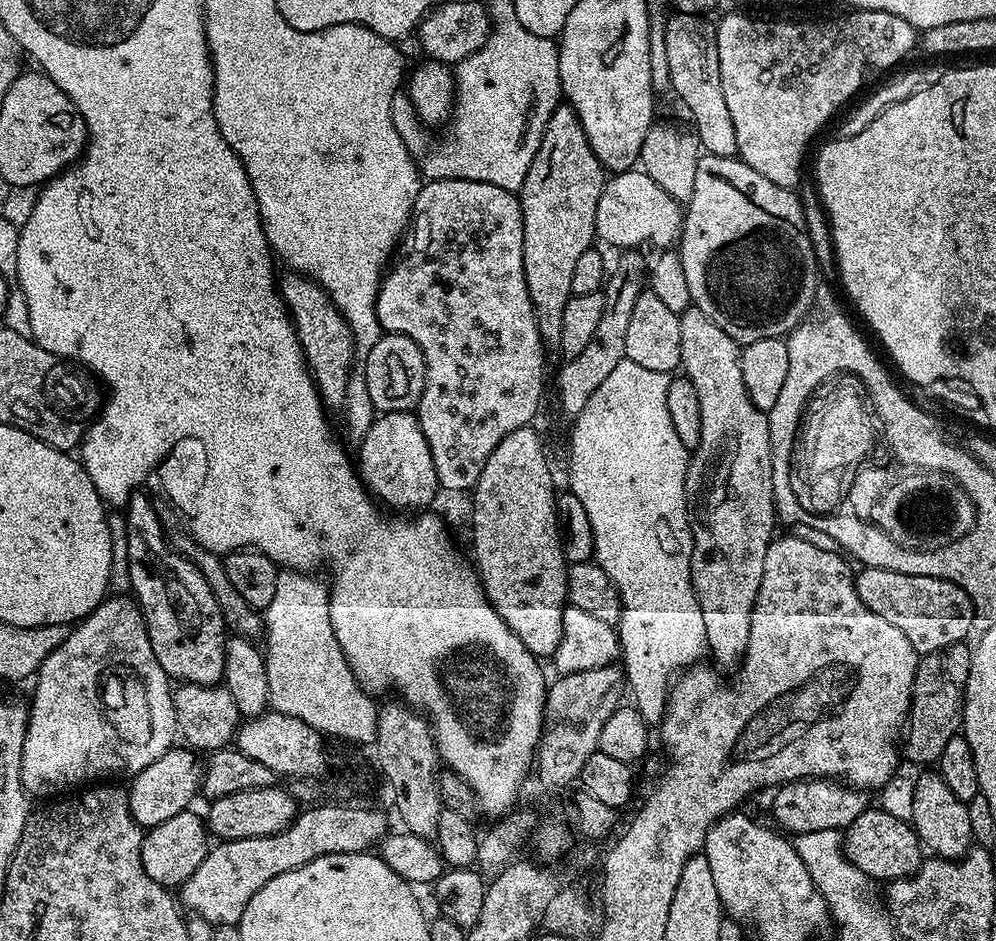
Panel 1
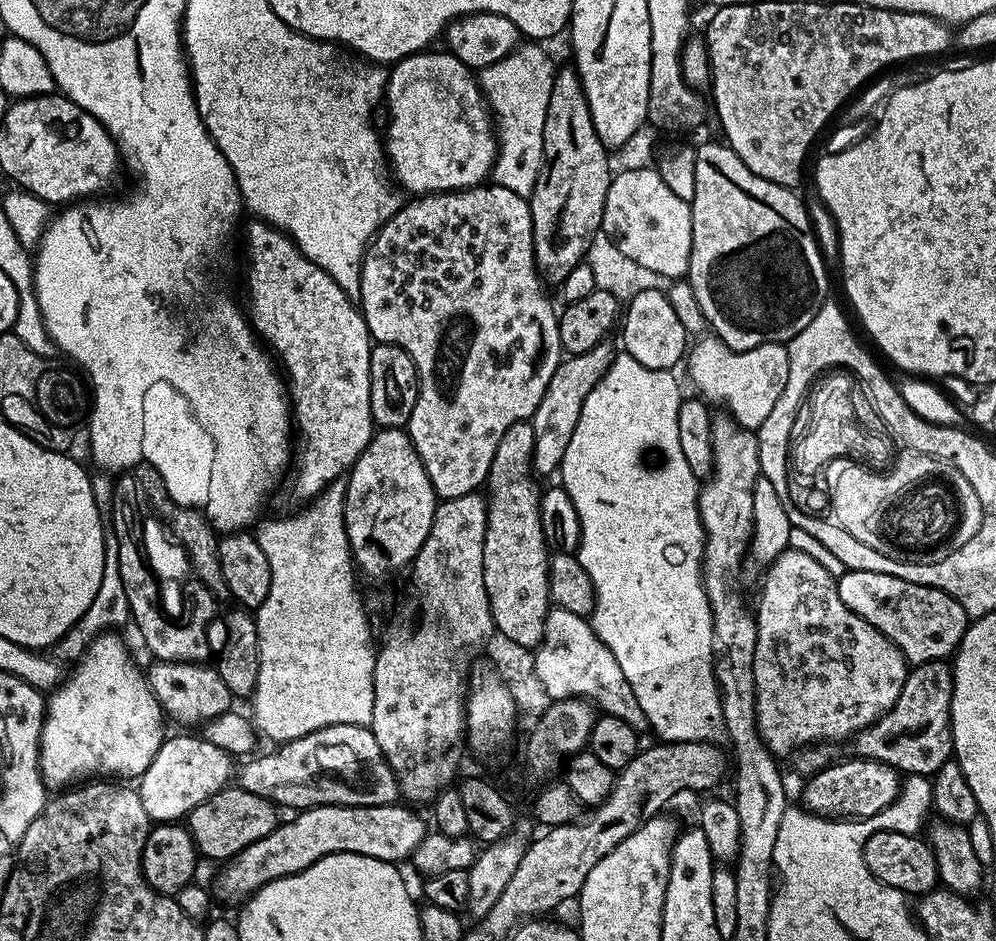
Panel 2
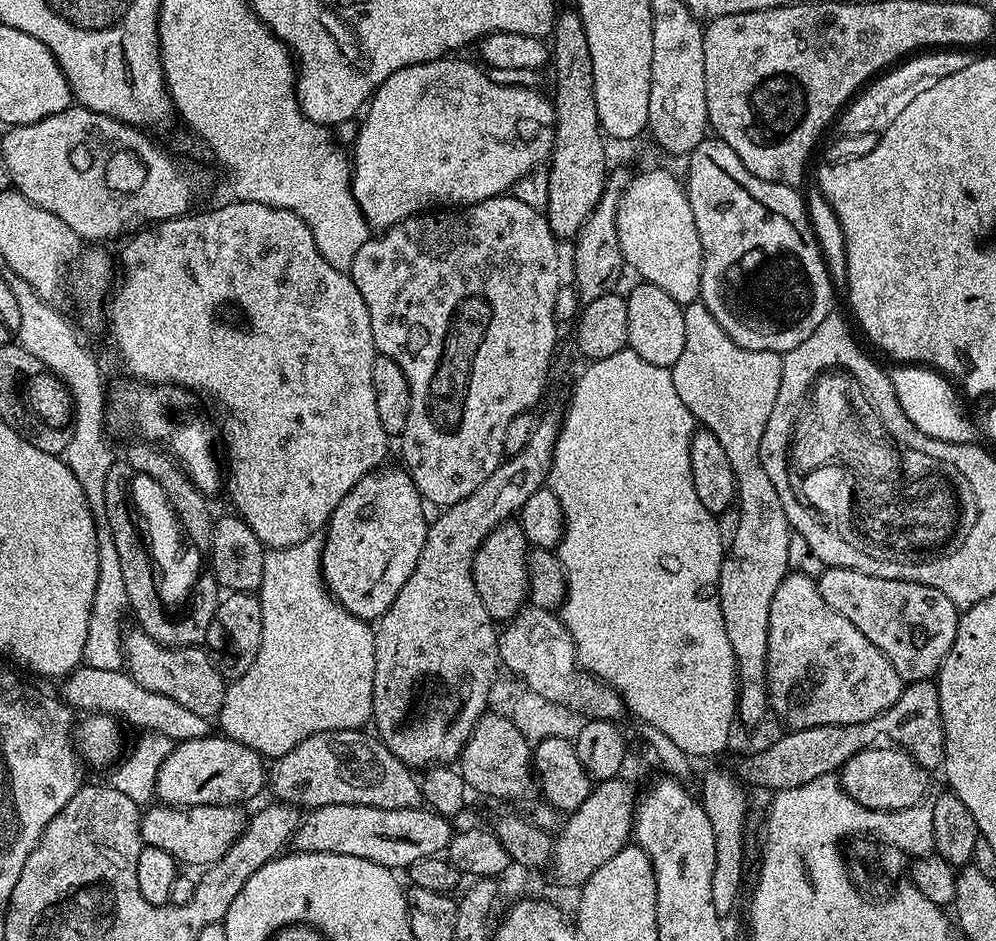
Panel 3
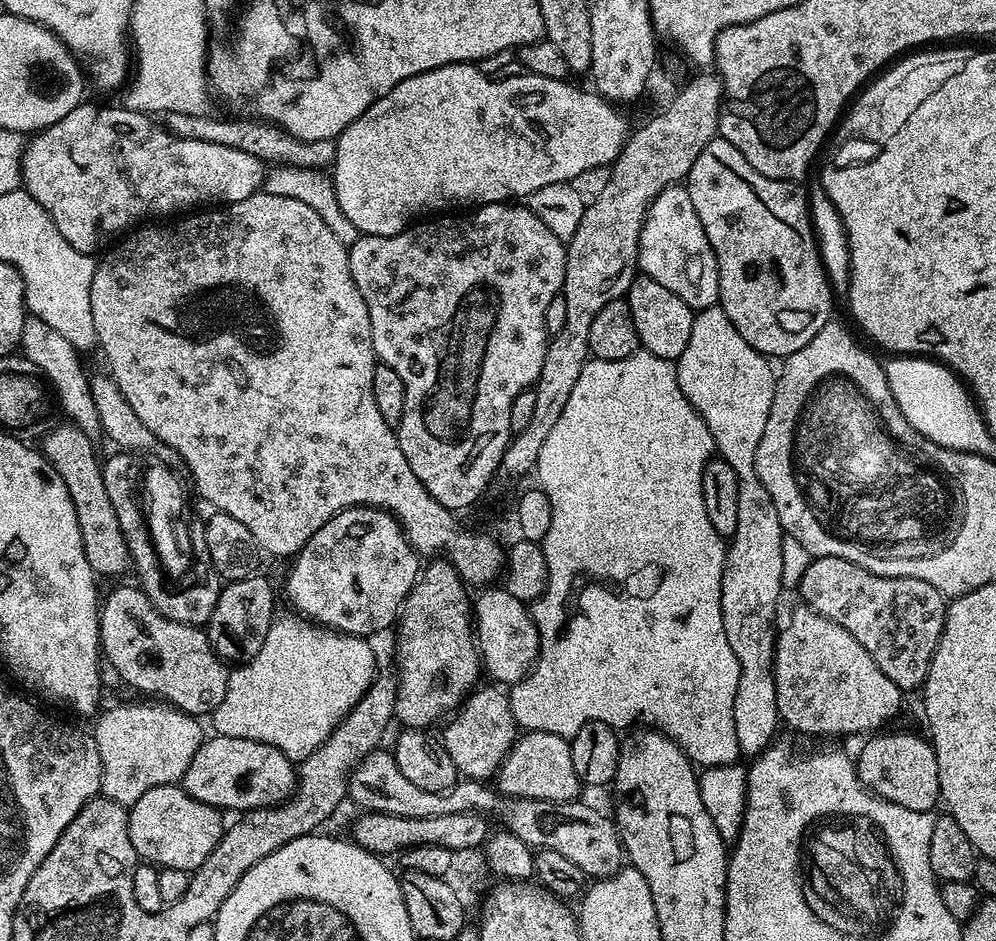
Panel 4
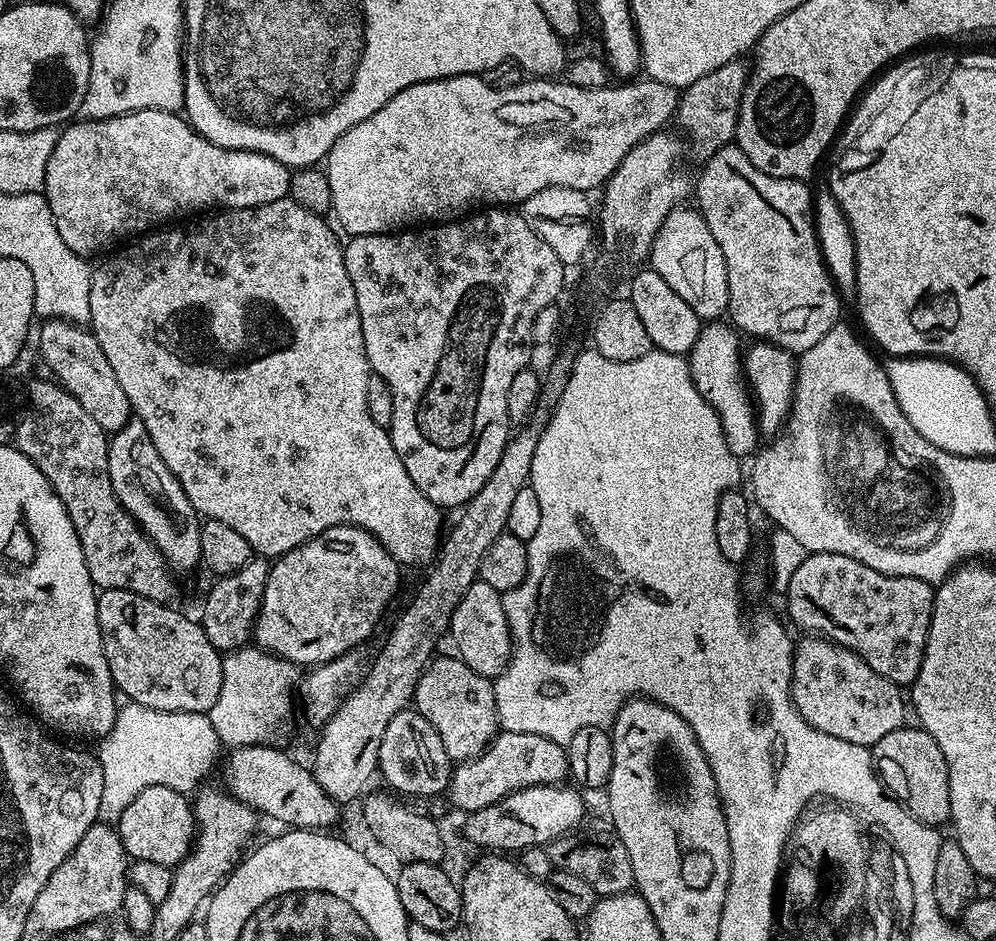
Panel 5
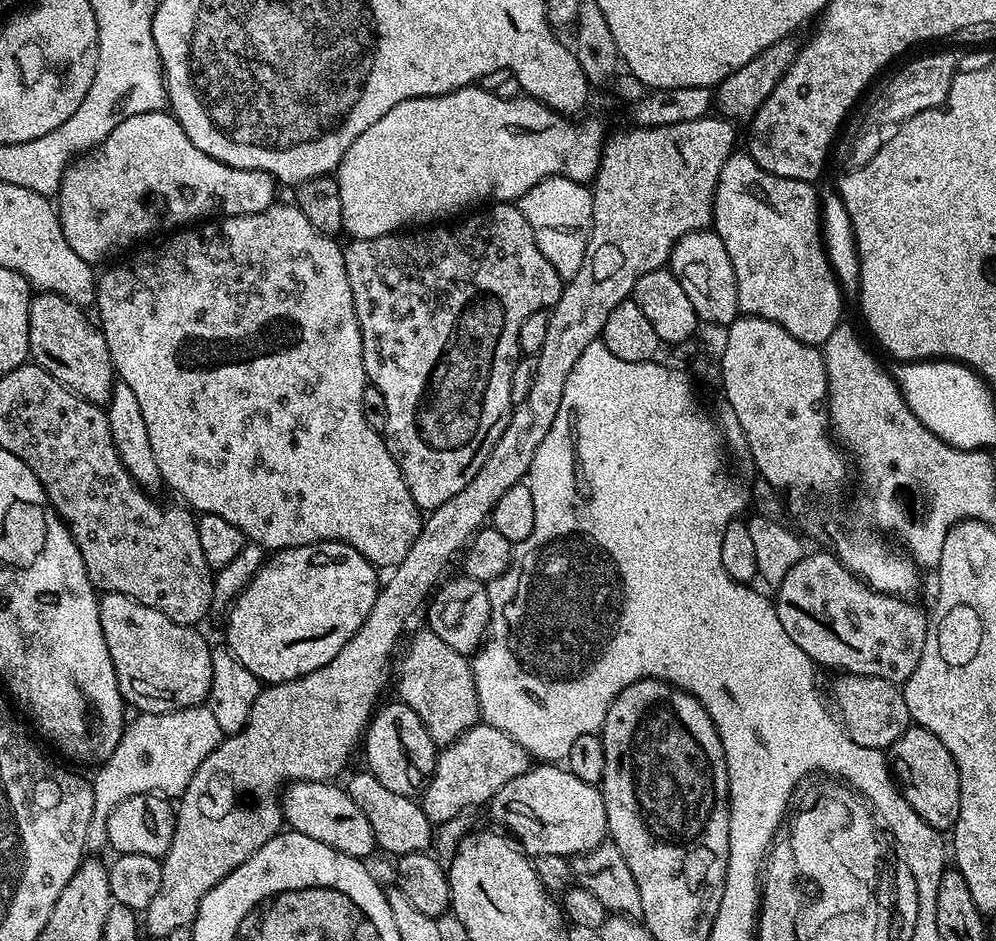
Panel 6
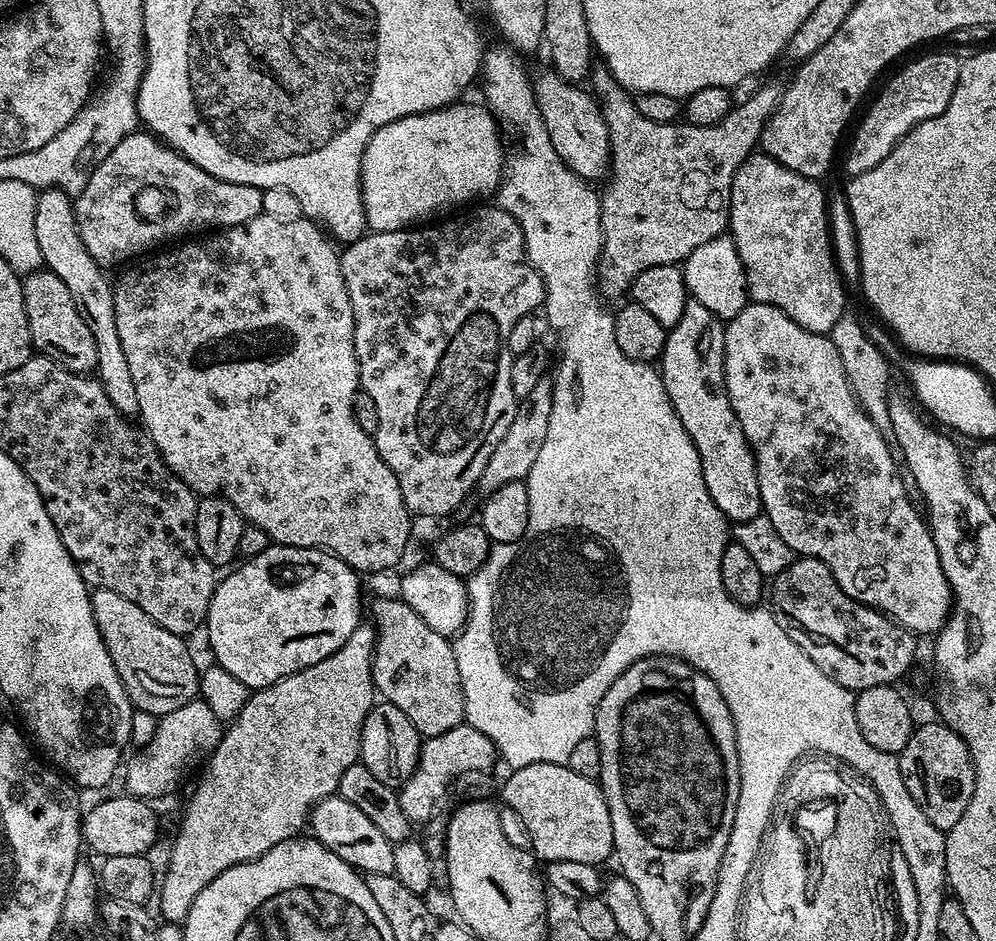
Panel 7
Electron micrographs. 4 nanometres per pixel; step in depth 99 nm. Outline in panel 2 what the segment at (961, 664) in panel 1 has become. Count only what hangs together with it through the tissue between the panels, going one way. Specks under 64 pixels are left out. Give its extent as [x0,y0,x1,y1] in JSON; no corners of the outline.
[851,660,954,776]

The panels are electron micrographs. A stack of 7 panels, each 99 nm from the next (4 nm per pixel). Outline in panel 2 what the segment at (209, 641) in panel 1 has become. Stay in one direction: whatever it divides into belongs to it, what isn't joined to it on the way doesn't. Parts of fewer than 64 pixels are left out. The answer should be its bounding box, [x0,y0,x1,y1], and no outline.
[113,474,218,664]

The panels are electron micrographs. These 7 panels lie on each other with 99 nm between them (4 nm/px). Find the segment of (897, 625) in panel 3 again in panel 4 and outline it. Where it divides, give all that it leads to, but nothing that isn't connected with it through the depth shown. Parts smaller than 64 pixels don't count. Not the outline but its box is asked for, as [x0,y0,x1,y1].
[798,556,948,690]

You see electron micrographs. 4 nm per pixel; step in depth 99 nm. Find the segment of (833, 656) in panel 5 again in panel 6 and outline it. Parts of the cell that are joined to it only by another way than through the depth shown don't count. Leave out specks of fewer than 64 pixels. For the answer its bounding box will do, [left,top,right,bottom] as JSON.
[831,674,910,749]

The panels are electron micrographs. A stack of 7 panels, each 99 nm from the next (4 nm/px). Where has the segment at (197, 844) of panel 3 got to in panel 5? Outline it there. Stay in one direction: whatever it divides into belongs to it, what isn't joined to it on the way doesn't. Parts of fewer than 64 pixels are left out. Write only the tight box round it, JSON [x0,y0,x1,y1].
[118,785,196,866]

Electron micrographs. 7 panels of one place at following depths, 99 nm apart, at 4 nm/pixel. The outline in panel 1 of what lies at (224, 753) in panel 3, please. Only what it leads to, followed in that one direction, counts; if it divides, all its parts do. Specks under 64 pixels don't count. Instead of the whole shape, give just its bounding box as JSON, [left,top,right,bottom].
[127,746,202,830]

